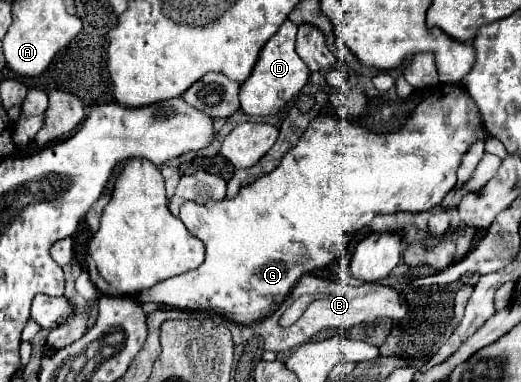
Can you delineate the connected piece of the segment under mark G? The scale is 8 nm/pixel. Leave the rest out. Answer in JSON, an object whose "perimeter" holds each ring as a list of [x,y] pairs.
{"perimeter":[[[441,83],[435,87],[435,93],[431,93],[423,103],[417,105],[413,117],[405,123],[405,129],[397,131],[397,133],[389,133],[389,135],[377,135],[377,133],[371,133],[367,131],[365,127],[357,125],[357,123],[337,123],[335,117],[327,117],[327,115],[319,115],[311,125],[309,129],[303,133],[303,137],[299,139],[299,143],[283,157],[283,161],[279,163],[279,167],[275,171],[271,171],[269,175],[263,175],[259,177],[257,181],[253,181],[251,185],[243,187],[237,197],[233,199],[223,199],[223,201],[211,201],[211,203],[205,203],[205,205],[199,205],[195,201],[185,201],[181,205],[181,215],[179,219],[183,221],[183,225],[187,227],[187,231],[197,237],[203,245],[205,245],[205,261],[197,267],[197,269],[191,269],[179,277],[171,277],[171,279],[165,279],[161,281],[159,285],[153,285],[151,289],[143,289],[139,291],[139,295],[133,295],[133,299],[137,303],[157,303],[157,305],[167,305],[167,307],[173,307],[173,309],[183,309],[183,311],[207,311],[207,313],[217,313],[229,321],[235,321],[235,323],[241,323],[241,325],[251,325],[255,321],[261,321],[265,317],[269,317],[277,305],[281,305],[285,301],[285,297],[289,295],[289,291],[293,289],[293,285],[299,281],[301,275],[305,273],[311,273],[319,267],[325,267],[329,261],[339,259],[346,251],[349,241],[353,235],[363,229],[365,225],[369,225],[373,221],[375,215],[387,215],[387,213],[399,213],[399,211],[405,211],[405,213],[421,213],[421,211],[431,211],[435,209],[443,199],[445,195],[455,187],[455,181],[457,181],[457,167],[463,159],[463,155],[467,153],[467,149],[481,139],[479,131],[483,131],[485,139],[489,137],[485,127],[483,127],[483,119],[481,119],[481,113],[479,113],[479,107],[475,105],[475,101],[471,99],[471,95],[467,93],[467,89],[463,87],[463,83]]]}

